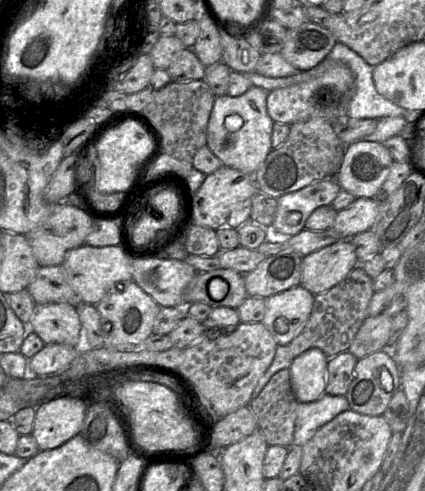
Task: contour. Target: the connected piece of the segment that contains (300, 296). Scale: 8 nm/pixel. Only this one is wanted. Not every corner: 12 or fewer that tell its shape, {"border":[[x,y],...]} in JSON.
{"border":[[302,285],[265,300],[262,320],[277,345],[305,327],[314,295]]}

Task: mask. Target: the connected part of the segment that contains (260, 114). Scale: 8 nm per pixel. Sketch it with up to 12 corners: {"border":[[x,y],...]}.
{"border":[[268,92],[215,98],[207,146],[254,175],[272,150]]}

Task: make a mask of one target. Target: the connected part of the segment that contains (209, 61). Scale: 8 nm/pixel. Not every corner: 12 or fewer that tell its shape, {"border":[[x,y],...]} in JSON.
{"border":[[209,12],[197,17],[193,51],[205,67],[222,61],[219,28]]}

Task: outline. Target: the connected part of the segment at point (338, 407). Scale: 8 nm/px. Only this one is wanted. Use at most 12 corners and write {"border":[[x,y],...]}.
{"border":[[327,393],[298,402],[292,445],[349,409],[346,396]]}

